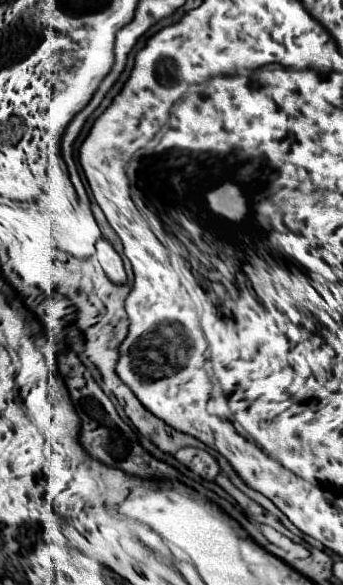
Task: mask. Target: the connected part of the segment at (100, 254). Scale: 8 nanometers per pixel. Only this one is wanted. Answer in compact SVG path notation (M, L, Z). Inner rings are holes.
M99 239L95 249L97 249L97 259L99 259L107 279L111 283L117 283L117 285L127 285L127 275L125 275L125 269L123 269L123 261L115 253L111 243L105 241L105 239Z

